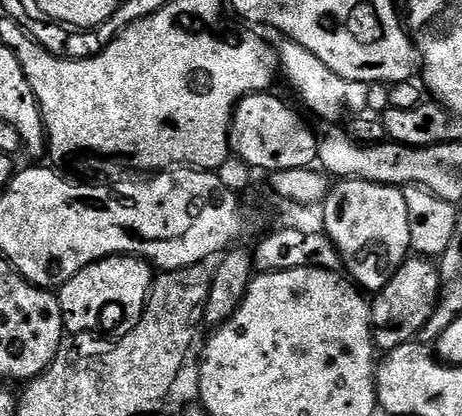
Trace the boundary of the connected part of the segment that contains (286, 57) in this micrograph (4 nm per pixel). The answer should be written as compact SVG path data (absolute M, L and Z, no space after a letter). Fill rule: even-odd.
M283 39L280 44L276 49L283 77L292 84L312 113L330 122L328 124L336 124L339 123L336 121L340 119L343 121L349 116L358 116L367 111L368 92L370 91L367 83L344 80L303 45L296 44L290 39Z

